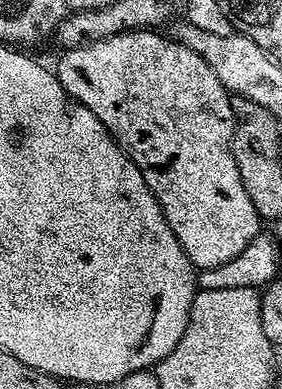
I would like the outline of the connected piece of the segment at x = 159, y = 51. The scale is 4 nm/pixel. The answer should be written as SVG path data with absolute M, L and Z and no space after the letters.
M135 29L132 33L121 33L112 35L108 39L100 39L100 43L88 43L75 49L67 49L61 54L62 58L59 59L58 65L56 64L56 72L67 95L84 107L88 107L88 111L92 111L92 115L96 115L100 123L104 123L104 127L114 136L119 147L130 156L132 163L140 167L144 175L144 183L148 183L152 195L156 195L168 219L168 227L172 227L180 247L184 247L188 259L194 264L195 270L199 271L228 263L230 259L236 259L236 255L240 254L240 251L244 250L244 247L247 247L248 243L251 243L252 239L260 233L260 227L258 227L260 218L256 207L252 207L252 199L248 199L248 191L244 191L244 183L240 183L240 171L236 167L234 152L230 149L230 141L234 138L231 94L226 92L220 79L216 79L216 71L212 71L212 67L208 67L208 63L204 63L204 59L200 59L196 51L188 51L188 47L184 47L180 42L169 36L161 37L160 34L161 32L158 31Z

